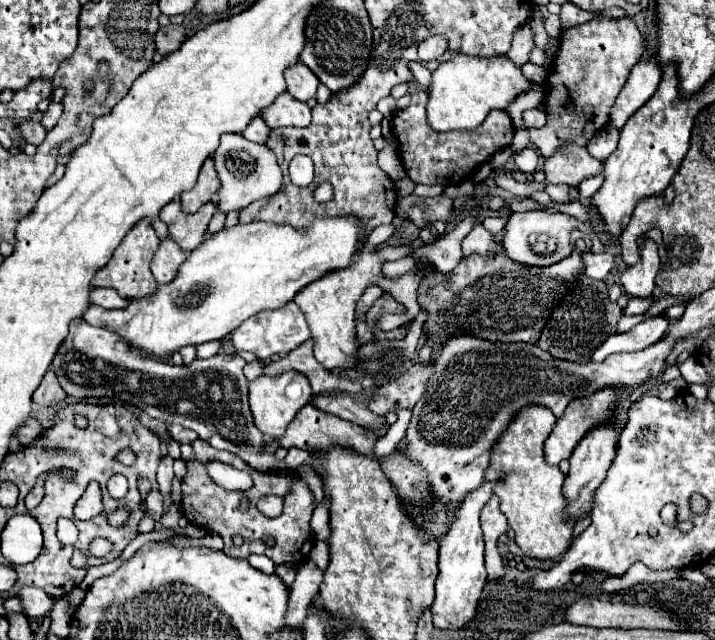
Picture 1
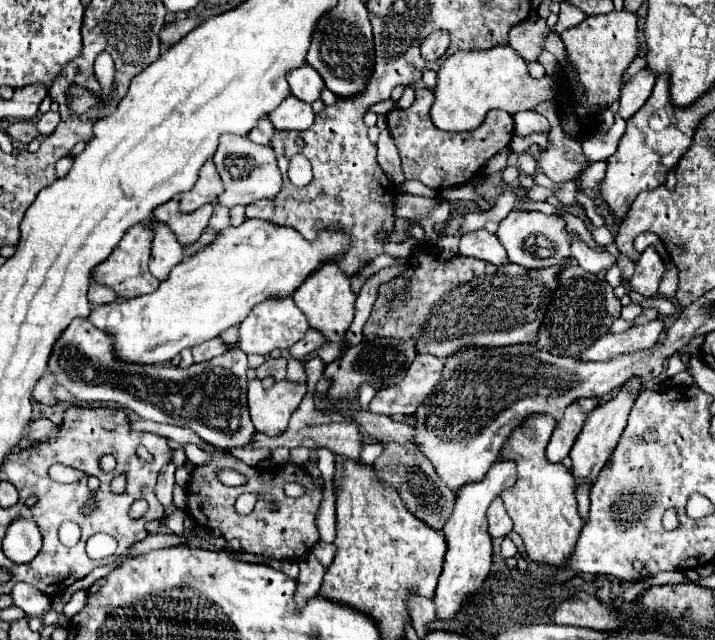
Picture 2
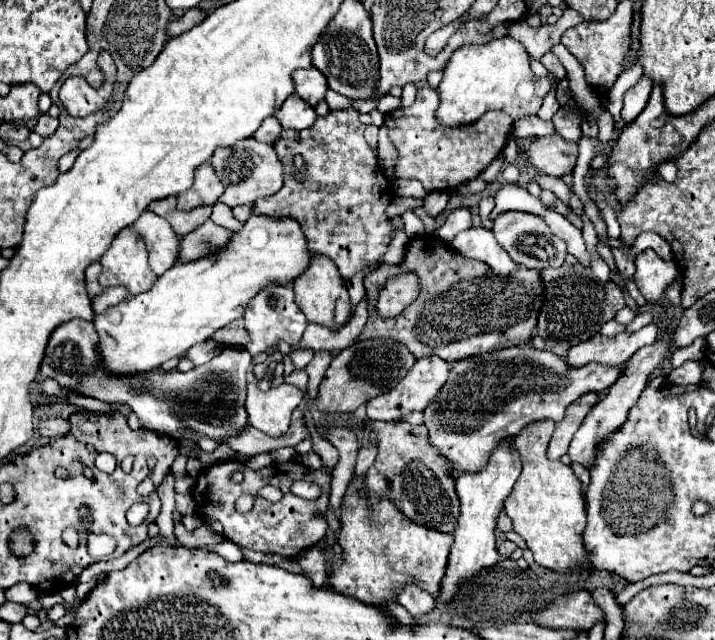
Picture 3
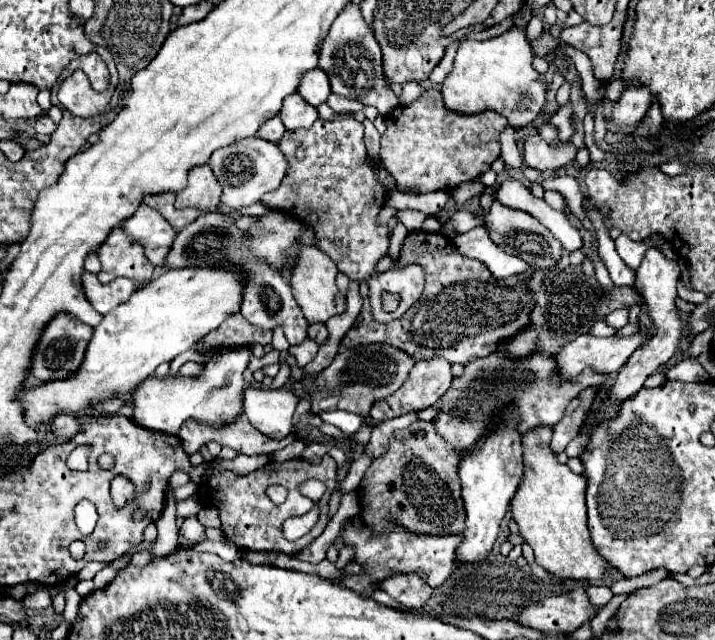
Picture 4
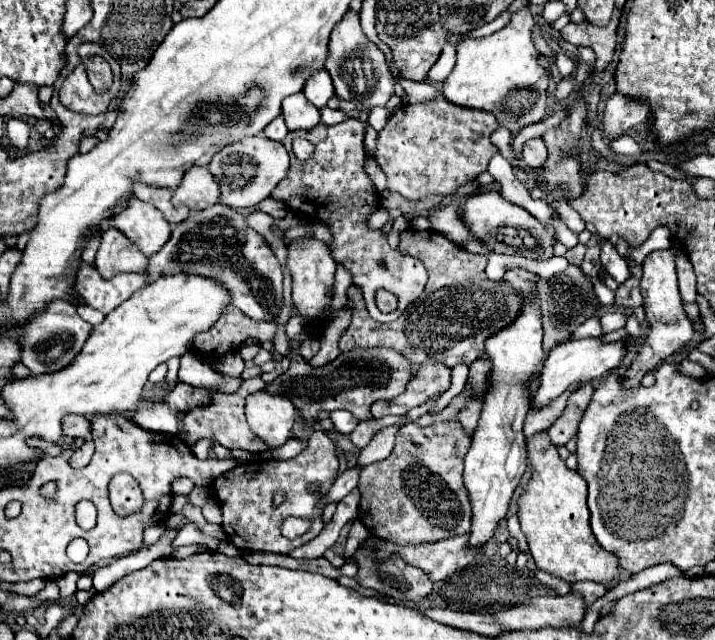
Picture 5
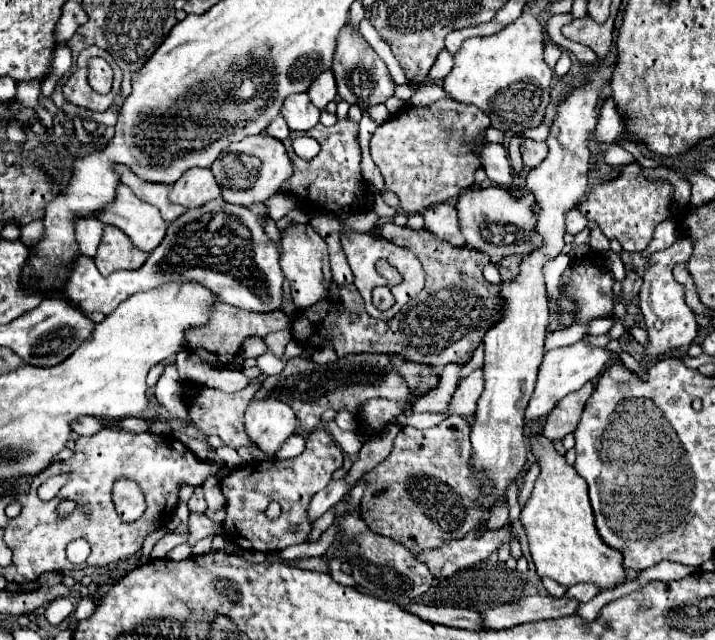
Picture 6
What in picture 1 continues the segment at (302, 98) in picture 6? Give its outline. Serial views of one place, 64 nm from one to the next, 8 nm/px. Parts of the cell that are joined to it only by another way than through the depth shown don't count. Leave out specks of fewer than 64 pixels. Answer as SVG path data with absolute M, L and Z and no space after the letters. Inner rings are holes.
M282 92L268 108L260 112L260 118L268 128L284 128L284 126L308 126L310 124L310 108L306 102L294 100L288 92Z

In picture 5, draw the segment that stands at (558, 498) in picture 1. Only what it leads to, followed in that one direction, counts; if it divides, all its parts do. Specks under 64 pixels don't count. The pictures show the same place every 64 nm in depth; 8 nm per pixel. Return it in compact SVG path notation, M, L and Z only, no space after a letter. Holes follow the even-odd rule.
M536 432L526 438L532 476L518 498L518 520L530 544L530 554L538 568L568 582L592 580L610 584L618 572L618 560L596 544L590 530L590 514L586 506L586 480L560 460L548 432Z

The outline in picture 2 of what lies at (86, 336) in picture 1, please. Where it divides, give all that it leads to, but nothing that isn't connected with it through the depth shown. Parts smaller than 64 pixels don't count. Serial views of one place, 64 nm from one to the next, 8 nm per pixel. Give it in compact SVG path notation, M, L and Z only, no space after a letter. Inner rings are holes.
M76 318L72 324L64 330L60 340L56 342L52 356L48 360L50 372L58 378L58 384L64 386L74 398L78 400L104 400L104 402L116 402L120 406L126 406L140 414L144 420L162 422L162 424L174 424L174 426L188 426L192 428L202 440L212 444L218 450L234 450L234 448L248 448L252 442L252 436L256 434L248 406L246 406L246 368L248 360L246 354L238 348L224 352L222 356L216 356L212 360L192 364L190 368L176 368L176 366L158 366L158 364L128 364L120 362L114 354L114 340L104 332L94 328L88 318Z

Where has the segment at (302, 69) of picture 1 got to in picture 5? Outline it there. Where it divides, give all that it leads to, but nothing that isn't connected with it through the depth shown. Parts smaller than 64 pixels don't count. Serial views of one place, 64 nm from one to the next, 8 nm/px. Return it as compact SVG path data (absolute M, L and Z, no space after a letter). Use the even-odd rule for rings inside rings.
M326 70L314 72L314 74L306 80L302 92L304 92L304 96L306 96L316 108L326 106L326 102L334 96L334 88L332 88L332 80L330 80L328 72L326 72Z

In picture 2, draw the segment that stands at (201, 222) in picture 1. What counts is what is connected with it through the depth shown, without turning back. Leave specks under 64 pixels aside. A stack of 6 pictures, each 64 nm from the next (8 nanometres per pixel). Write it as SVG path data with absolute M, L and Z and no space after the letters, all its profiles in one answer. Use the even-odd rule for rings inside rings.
M170 200L168 204L162 204L160 208L156 208L154 214L176 234L182 246L190 246L198 242L204 228L208 226L208 220L212 216L212 204L206 204L204 208L198 208L192 214L184 214L178 210L178 200Z

